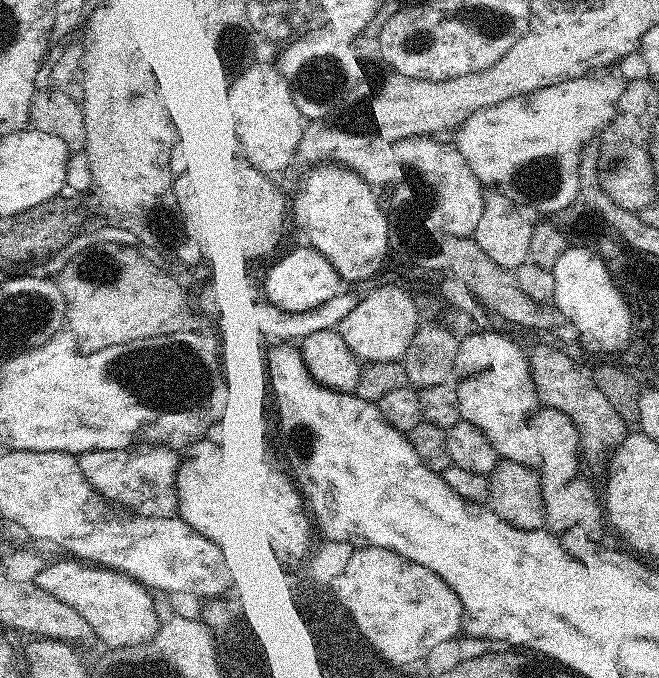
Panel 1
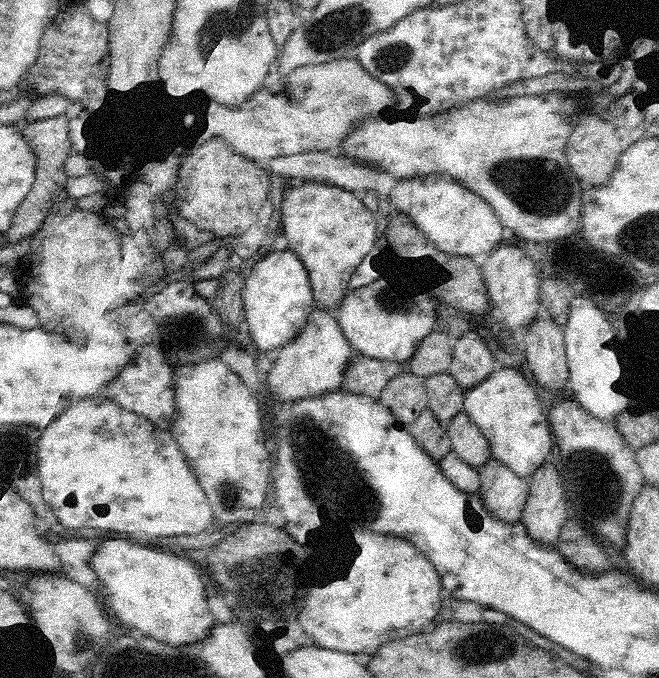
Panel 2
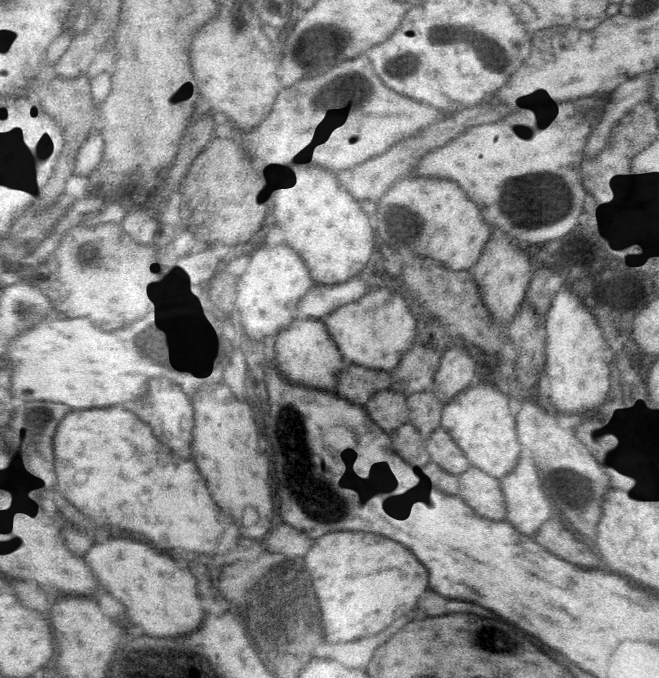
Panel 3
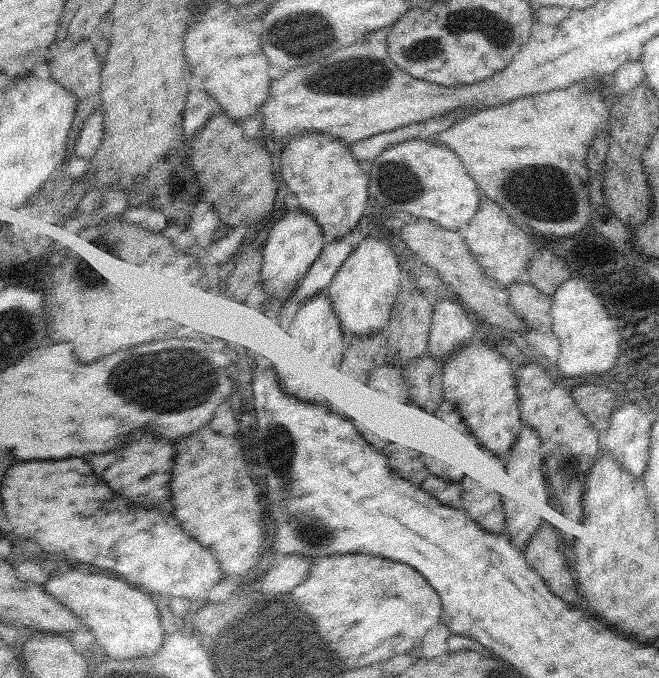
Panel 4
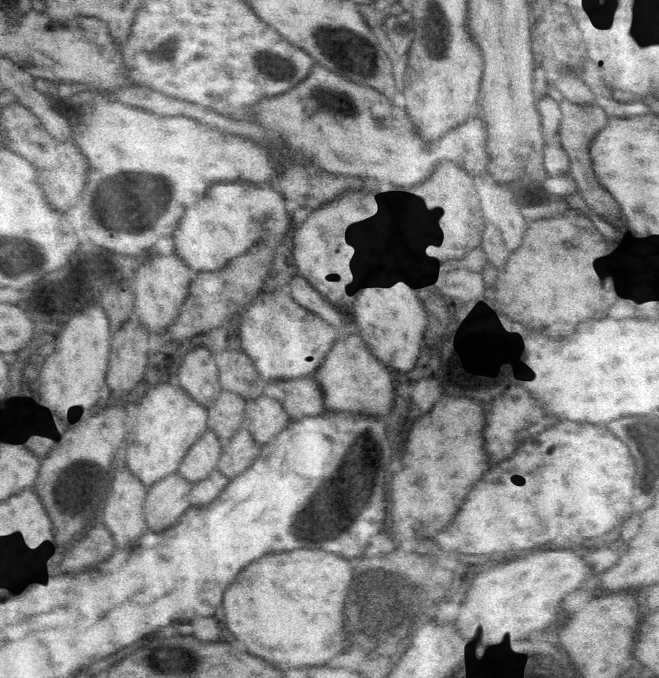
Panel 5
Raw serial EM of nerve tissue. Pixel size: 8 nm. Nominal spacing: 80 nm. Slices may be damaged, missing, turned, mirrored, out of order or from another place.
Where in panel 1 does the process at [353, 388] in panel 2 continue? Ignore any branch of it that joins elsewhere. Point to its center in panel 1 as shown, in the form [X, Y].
[375, 380]

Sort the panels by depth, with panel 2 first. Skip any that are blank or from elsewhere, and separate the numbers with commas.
2, 5, 3, 4, 1

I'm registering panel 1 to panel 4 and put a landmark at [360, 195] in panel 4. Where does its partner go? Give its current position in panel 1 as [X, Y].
[382, 247]

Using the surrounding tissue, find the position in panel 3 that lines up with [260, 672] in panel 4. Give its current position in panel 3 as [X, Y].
[284, 635]

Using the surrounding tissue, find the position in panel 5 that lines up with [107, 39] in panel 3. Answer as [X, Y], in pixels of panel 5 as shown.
[543, 59]

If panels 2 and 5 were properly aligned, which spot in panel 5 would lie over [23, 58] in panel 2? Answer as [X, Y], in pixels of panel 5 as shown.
[602, 51]

